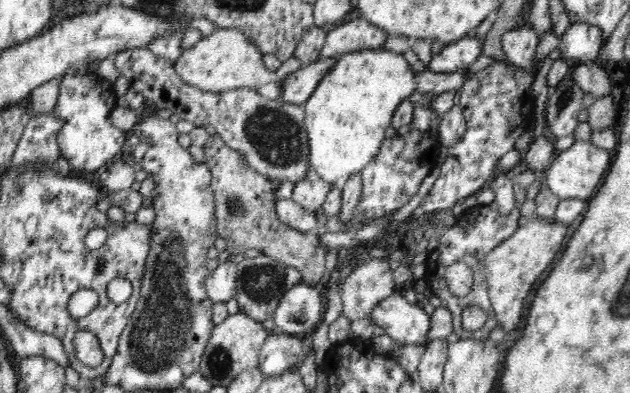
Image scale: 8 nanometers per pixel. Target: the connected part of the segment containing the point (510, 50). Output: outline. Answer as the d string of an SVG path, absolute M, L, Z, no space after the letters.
M528 26L509 29L503 34L502 49L507 60L523 70L534 70L534 56L538 44L538 35Z

